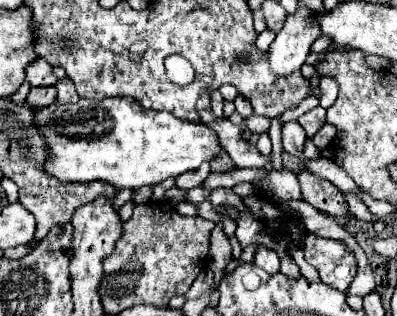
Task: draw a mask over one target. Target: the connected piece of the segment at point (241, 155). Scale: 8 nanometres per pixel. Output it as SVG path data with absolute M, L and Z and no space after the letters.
M204 91L198 99L196 111L200 113L200 119L216 131L222 149L230 155L230 159L236 163L236 167L266 167L272 163L272 157L262 155L254 145L248 145L242 135L240 127L232 125L228 119L216 119L210 111L210 91Z

